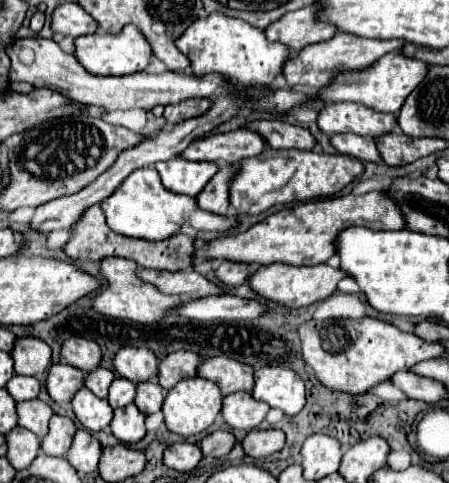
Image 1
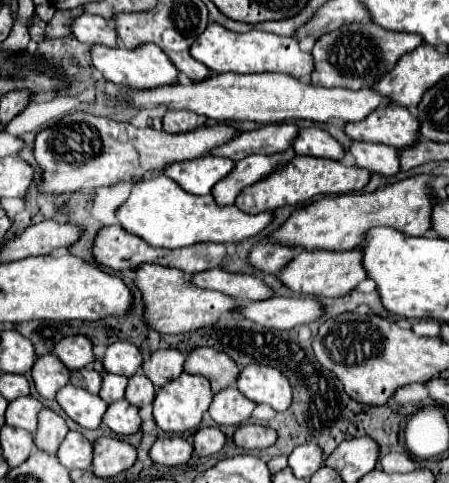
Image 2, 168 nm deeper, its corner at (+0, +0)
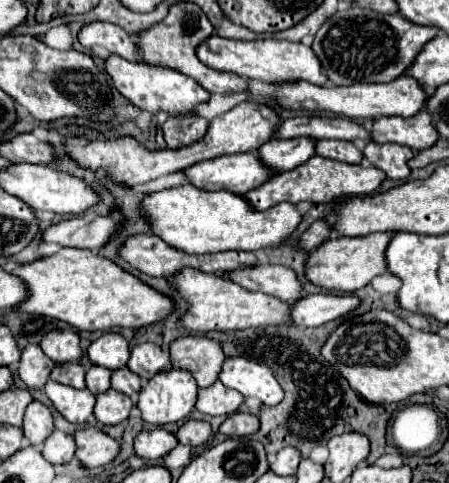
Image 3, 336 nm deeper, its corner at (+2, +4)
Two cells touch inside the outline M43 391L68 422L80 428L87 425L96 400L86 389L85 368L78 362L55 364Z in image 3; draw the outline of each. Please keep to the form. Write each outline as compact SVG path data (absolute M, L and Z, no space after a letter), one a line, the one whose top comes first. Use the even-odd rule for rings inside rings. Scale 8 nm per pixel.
M63 362L63 364L55 364L50 372L49 380L66 384L76 389L86 388L85 368L78 362Z
M48 379L43 391L54 404L54 408L72 424L85 427L88 417L93 414L95 394L86 388L76 389L66 384L59 384Z

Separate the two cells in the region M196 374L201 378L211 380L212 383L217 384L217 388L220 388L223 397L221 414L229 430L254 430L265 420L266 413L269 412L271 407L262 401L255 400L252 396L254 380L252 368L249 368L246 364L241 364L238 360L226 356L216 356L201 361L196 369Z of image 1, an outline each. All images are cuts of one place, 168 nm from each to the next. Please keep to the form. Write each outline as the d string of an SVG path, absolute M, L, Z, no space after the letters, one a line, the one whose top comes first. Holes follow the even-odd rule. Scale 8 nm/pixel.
M226 356L207 358L201 361L196 374L217 384L222 397L238 391L252 393L254 371L238 360Z
M238 391L223 396L221 414L229 430L250 431L259 427L270 409L268 404L255 400L252 393Z

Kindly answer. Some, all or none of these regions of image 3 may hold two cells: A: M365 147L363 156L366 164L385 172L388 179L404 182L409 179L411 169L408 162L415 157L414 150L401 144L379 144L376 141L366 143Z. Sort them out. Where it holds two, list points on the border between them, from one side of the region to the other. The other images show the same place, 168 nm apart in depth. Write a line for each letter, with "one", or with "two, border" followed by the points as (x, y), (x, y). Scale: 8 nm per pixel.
A: one

